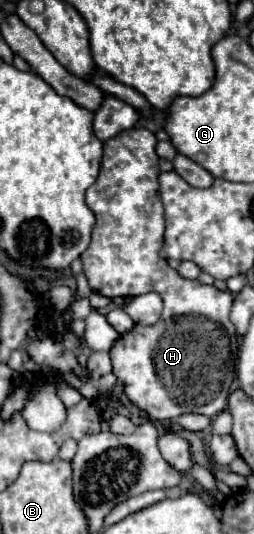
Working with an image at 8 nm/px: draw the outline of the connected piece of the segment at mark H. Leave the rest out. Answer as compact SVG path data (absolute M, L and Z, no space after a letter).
M134 127L108 141L104 141L104 159L96 183L86 191L86 203L96 215L92 229L92 241L82 253L84 275L92 291L110 299L142 295L144 291L156 291L164 301L162 319L156 327L134 327L120 335L110 349L112 373L124 385L128 399L148 413L154 421L176 419L184 413L200 413L214 417L226 409L230 385L236 377L238 335L230 321L230 309L234 297L230 291L218 291L214 285L202 285L196 279L184 279L176 269L160 257L164 235L164 207L158 195L158 155L156 137L144 127Z

